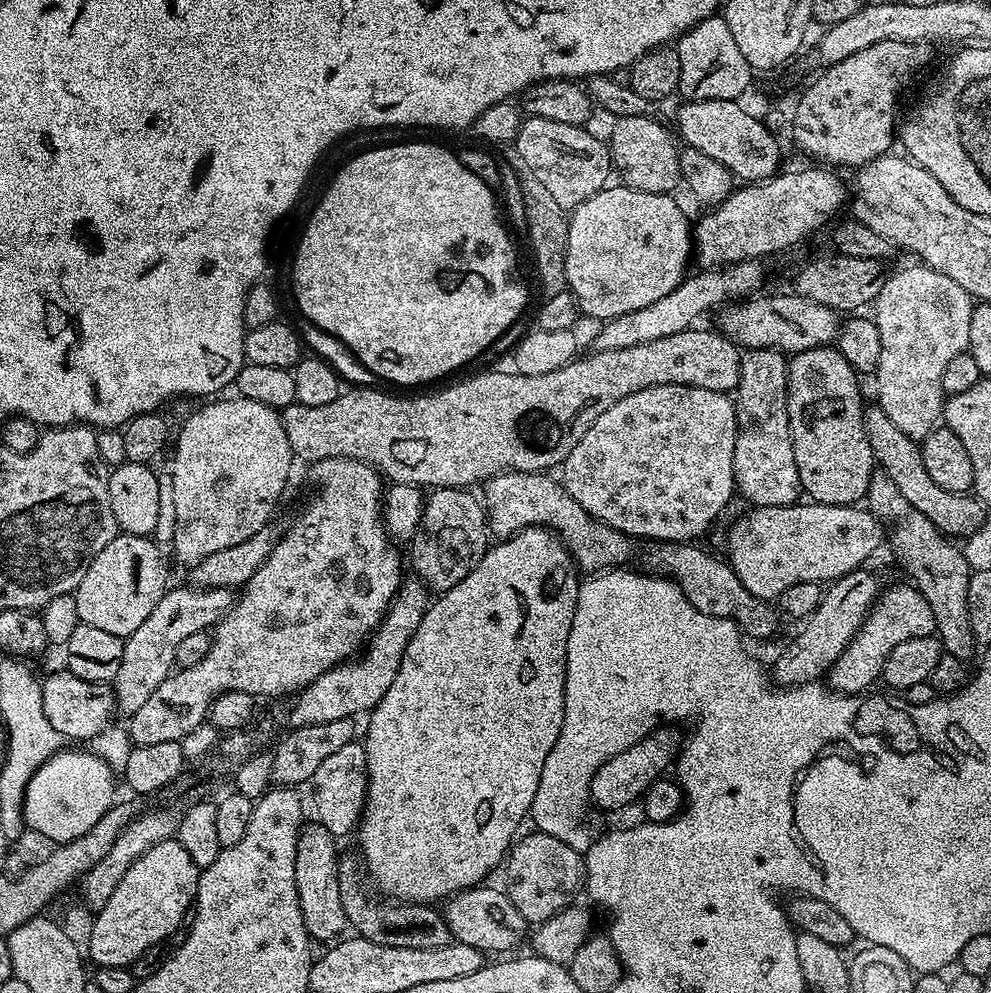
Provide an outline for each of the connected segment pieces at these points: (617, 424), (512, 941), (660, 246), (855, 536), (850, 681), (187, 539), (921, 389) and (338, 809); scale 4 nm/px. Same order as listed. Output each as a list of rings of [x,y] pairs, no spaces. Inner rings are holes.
[[[650,386],[646,390],[638,390],[638,394],[630,394],[630,398],[622,398],[622,402],[617,402],[610,406],[610,410],[604,411],[598,422],[582,434],[582,442],[570,450],[570,454],[565,458],[562,465],[562,483],[564,489],[600,523],[618,530],[622,535],[629,538],[641,536],[644,540],[656,540],[655,542],[692,542],[700,536],[720,515],[724,512],[724,507],[731,502],[732,496],[736,492],[736,475],[734,474],[734,442],[736,441],[736,405],[731,395],[715,392],[714,390],[698,390],[698,386]]]
[[[477,886],[468,888],[465,892],[457,892],[443,905],[442,915],[452,931],[455,943],[474,946],[479,952],[491,954],[508,954],[511,948],[516,948],[520,943],[525,943],[526,922],[522,914],[514,906],[507,891],[489,886]],[[445,907],[445,908],[444,908]]]
[[[606,186],[594,198],[586,198],[586,202],[579,204],[571,213],[568,222],[568,241],[566,242],[566,288],[576,298],[576,307],[581,313],[588,316],[597,316],[597,321],[613,320],[622,314],[630,314],[634,310],[642,310],[642,306],[650,306],[650,302],[658,302],[658,298],[666,298],[670,290],[674,290],[686,279],[689,271],[688,260],[694,256],[694,228],[684,217],[684,212],[672,201],[671,195],[662,193],[643,193],[642,190],[627,188],[625,186]]]
[[[797,502],[794,504],[787,504],[785,508],[758,508],[753,507],[752,513],[749,516],[744,516],[732,528],[732,533],[728,536],[728,556],[726,555],[727,563],[731,564],[734,574],[742,582],[742,586],[746,590],[750,590],[750,594],[754,594],[754,598],[759,600],[767,600],[769,602],[779,601],[781,594],[786,590],[790,590],[790,586],[794,586],[798,582],[814,582],[820,584],[821,582],[831,582],[840,580],[846,574],[857,571],[876,551],[880,548],[880,543],[885,543],[886,528],[876,519],[874,513],[869,512],[867,507],[853,506],[850,504],[817,504],[815,502]]]
[[[911,583],[896,584],[893,588],[885,587],[877,596],[872,609],[868,611],[868,618],[858,630],[858,634],[850,642],[850,646],[844,651],[838,660],[834,662],[832,669],[826,677],[827,683],[833,692],[845,696],[855,696],[869,691],[868,688],[875,680],[881,679],[884,670],[884,659],[894,650],[894,646],[899,646],[901,642],[910,642],[910,638],[922,638],[935,633],[934,613],[930,611],[930,602],[922,598],[922,594]]]
[[[216,398],[205,408],[200,408],[184,425],[180,428],[180,433],[175,433],[174,448],[176,444],[176,453],[172,456],[172,466],[170,473],[174,484],[174,507],[177,514],[177,528],[174,538],[170,543],[171,550],[176,551],[176,556],[185,566],[191,566],[202,562],[202,558],[210,558],[210,554],[214,554],[218,550],[226,550],[230,546],[234,546],[238,542],[246,542],[254,534],[258,534],[258,530],[269,527],[268,519],[272,516],[272,511],[276,508],[276,503],[280,500],[280,495],[284,492],[284,487],[288,484],[288,475],[292,472],[292,464],[294,465],[294,457],[292,447],[286,438],[286,430],[280,421],[280,412],[270,406],[262,406],[262,402],[250,402],[243,398],[235,398],[236,400],[220,400],[224,398]]]
[[[919,262],[913,268],[904,268],[885,279],[882,290],[874,302],[874,319],[878,334],[882,337],[882,354],[874,373],[878,407],[886,410],[886,418],[902,430],[911,440],[923,442],[941,423],[944,411],[945,394],[942,390],[942,373],[954,354],[968,351],[970,338],[970,316],[974,307],[974,298],[958,282],[938,274],[938,270]]]
[[[353,742],[341,746],[335,754],[329,754],[310,781],[312,800],[316,803],[315,819],[331,836],[343,838],[348,831],[359,825],[364,814],[364,800],[368,797],[368,767],[363,743]]]

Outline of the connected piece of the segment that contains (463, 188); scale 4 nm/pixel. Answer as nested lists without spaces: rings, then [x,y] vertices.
[[[388,144],[385,148],[372,148],[369,152],[360,152],[349,164],[344,164],[340,168],[340,173],[328,184],[328,189],[324,192],[324,197],[316,204],[316,209],[312,212],[312,217],[304,224],[304,233],[300,236],[300,241],[296,244],[296,257],[292,260],[292,292],[296,295],[296,304],[300,307],[300,316],[308,320],[311,324],[317,324],[323,332],[328,332],[336,337],[365,368],[369,368],[372,373],[381,381],[389,380],[392,384],[428,384],[431,380],[436,380],[439,376],[448,376],[451,372],[459,370],[463,364],[471,362],[475,356],[480,356],[516,319],[520,316],[520,311],[524,308],[524,303],[528,300],[528,292],[524,289],[524,284],[520,281],[520,276],[516,273],[516,252],[512,249],[512,240],[508,237],[508,232],[504,229],[504,224],[500,221],[500,212],[496,209],[497,193],[478,174],[473,174],[462,166],[459,155],[455,151],[443,148],[440,144]]]

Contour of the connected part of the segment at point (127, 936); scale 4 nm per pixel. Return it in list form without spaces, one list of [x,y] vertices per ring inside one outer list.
[[[175,838],[158,842],[150,850],[146,850],[146,854],[134,861],[126,874],[122,874],[122,882],[118,882],[114,894],[110,894],[110,902],[106,902],[106,906],[95,913],[93,920],[96,921],[88,936],[88,952],[92,955],[93,965],[101,968],[126,968],[143,952],[150,950],[150,946],[165,943],[175,928],[185,923],[184,915],[187,912],[189,915],[193,907],[201,871],[194,858],[190,858],[186,846],[182,846]]]

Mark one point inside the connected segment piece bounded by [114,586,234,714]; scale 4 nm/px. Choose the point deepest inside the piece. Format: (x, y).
(149, 655)

